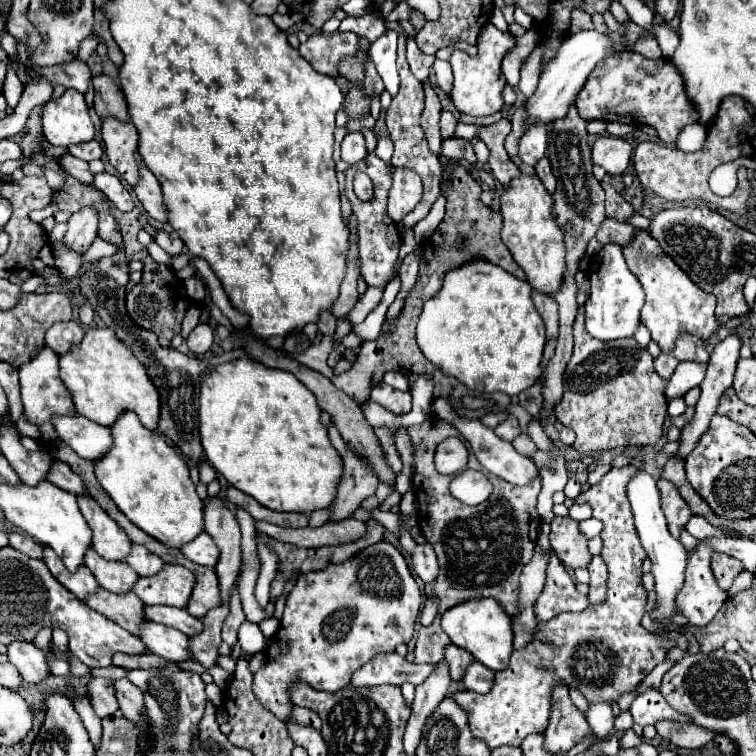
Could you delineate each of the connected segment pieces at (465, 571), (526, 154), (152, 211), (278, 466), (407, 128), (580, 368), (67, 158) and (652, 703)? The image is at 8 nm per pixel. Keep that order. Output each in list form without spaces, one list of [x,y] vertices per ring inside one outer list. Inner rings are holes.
[[[428,417],[422,425],[410,427],[410,437],[414,439],[414,451],[416,451],[416,459],[414,459],[414,477],[412,477],[412,485],[414,491],[418,491],[418,495],[422,497],[422,509],[418,513],[418,525],[426,537],[426,541],[434,547],[436,555],[438,555],[438,565],[440,565],[440,573],[432,583],[426,583],[426,597],[436,597],[438,599],[438,615],[434,619],[434,623],[430,627],[422,627],[418,631],[416,637],[416,659],[414,663],[440,663],[444,659],[444,649],[446,645],[450,645],[448,635],[442,631],[440,627],[440,617],[446,609],[460,605],[468,599],[476,599],[476,597],[484,597],[482,593],[490,593],[490,597],[494,597],[496,601],[502,603],[502,607],[506,607],[506,611],[510,615],[518,615],[518,577],[522,571],[522,565],[526,565],[530,561],[530,555],[534,551],[536,539],[538,539],[538,527],[540,527],[540,517],[536,513],[536,497],[538,497],[538,485],[528,483],[526,487],[518,487],[518,485],[510,485],[490,473],[486,473],[488,477],[492,477],[494,483],[494,493],[490,495],[490,499],[478,507],[468,507],[462,505],[458,499],[452,497],[450,493],[450,481],[452,477],[448,475],[440,475],[434,467],[434,451],[436,445],[442,443],[446,437],[456,437],[458,433],[454,431],[454,427],[450,427],[448,423],[442,423],[442,419],[434,419]]]
[[[534,123],[524,137],[518,143],[518,157],[522,159],[522,163],[528,165],[536,165],[544,153],[546,153],[546,145],[548,145],[548,135],[546,135],[546,125],[544,123]]]
[[[138,159],[138,165],[140,165],[140,183],[134,187],[142,207],[148,211],[148,215],[166,225],[168,223],[168,209],[162,201],[162,187],[158,183],[158,179],[146,169],[146,165],[142,163],[142,159]]]
[[[254,359],[224,363],[202,375],[200,439],[206,459],[232,487],[252,495],[260,505],[272,511],[310,515],[316,509],[330,507],[336,497],[336,487],[342,479],[342,457],[332,447],[320,413],[322,409],[318,407],[314,393],[292,373],[270,369]]]
[[[400,35],[400,41],[398,41],[398,73],[400,73],[400,91],[398,95],[392,97],[392,103],[386,111],[386,127],[388,127],[388,133],[394,141],[394,155],[390,159],[390,163],[394,167],[408,167],[412,171],[416,171],[422,179],[422,185],[424,185],[424,195],[420,199],[420,203],[416,205],[416,209],[406,215],[402,219],[402,225],[404,225],[404,235],[402,235],[402,247],[400,247],[400,261],[412,253],[418,243],[414,241],[414,233],[412,233],[412,225],[416,225],[420,219],[424,219],[428,215],[428,211],[432,209],[434,201],[438,199],[440,195],[440,179],[442,179],[442,165],[438,161],[438,157],[428,149],[428,143],[426,143],[426,137],[424,137],[424,131],[420,127],[420,113],[422,113],[422,107],[424,107],[424,89],[422,89],[422,83],[412,75],[408,63],[406,63],[406,37]]]
[[[580,307],[574,323],[574,355],[564,373],[564,397],[554,409],[556,419],[570,427],[576,433],[574,449],[584,455],[602,453],[616,447],[628,445],[654,445],[662,437],[662,427],[666,421],[666,381],[654,371],[652,355],[646,347],[640,347],[636,339],[616,339],[616,341],[598,341],[586,333],[584,327],[584,309]]]
[[[64,155],[64,157],[60,159],[60,165],[62,165],[64,171],[68,171],[70,175],[74,175],[74,177],[76,177],[80,183],[84,183],[84,185],[90,185],[90,183],[94,181],[94,173],[90,171],[88,163],[82,161],[82,159],[76,159],[76,157],[72,157],[72,155]]]
[[[646,689],[642,691],[634,701],[632,701],[632,707],[630,707],[630,713],[634,717],[634,723],[638,725],[652,725],[652,723],[658,723],[664,721],[664,719],[678,719],[678,713],[674,707],[670,707],[666,703],[666,699],[662,697],[660,689]]]

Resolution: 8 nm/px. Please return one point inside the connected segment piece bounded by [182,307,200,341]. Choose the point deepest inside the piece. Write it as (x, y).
(190, 321)

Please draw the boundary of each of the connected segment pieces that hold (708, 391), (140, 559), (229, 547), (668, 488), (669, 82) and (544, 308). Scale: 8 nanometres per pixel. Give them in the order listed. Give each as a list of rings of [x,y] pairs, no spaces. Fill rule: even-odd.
[[[730,335],[730,337],[726,337],[724,341],[720,341],[720,343],[714,347],[712,357],[710,357],[710,363],[708,363],[706,377],[704,377],[704,381],[700,383],[700,391],[702,391],[702,395],[700,395],[700,401],[698,401],[698,405],[696,405],[696,413],[694,413],[692,421],[682,429],[680,449],[678,449],[676,455],[686,457],[686,455],[696,447],[698,439],[702,437],[702,433],[706,433],[706,427],[710,425],[710,419],[712,419],[712,415],[716,413],[716,407],[718,407],[718,399],[720,399],[720,395],[726,391],[726,387],[732,385],[732,377],[734,377],[734,371],[736,371],[736,361],[738,361],[738,351],[740,351],[740,347],[742,347],[742,341],[740,341],[738,335]]]
[[[134,545],[130,551],[130,559],[126,561],[140,577],[150,577],[156,575],[158,571],[162,571],[162,567],[166,565],[158,555],[150,553],[146,547],[142,545]]]
[[[212,497],[208,503],[206,503],[206,533],[214,539],[214,543],[218,543],[218,549],[222,551],[222,559],[218,561],[216,565],[216,573],[218,573],[218,579],[220,579],[220,591],[222,591],[222,599],[226,603],[226,599],[230,597],[230,587],[234,585],[236,581],[236,575],[238,575],[238,569],[240,569],[240,563],[242,563],[242,549],[240,549],[240,525],[236,521],[236,515],[230,511],[228,503],[220,497]]]
[[[660,479],[658,481],[658,491],[660,491],[660,497],[662,497],[662,511],[666,515],[666,521],[668,521],[668,529],[672,533],[672,537],[680,537],[680,531],[686,527],[686,523],[690,521],[692,517],[692,511],[690,507],[686,505],[686,501],[680,497],[678,489],[666,481],[666,479]]]
[[[622,51],[610,55],[590,73],[584,89],[576,97],[578,113],[592,121],[618,121],[630,125],[650,125],[658,131],[660,141],[676,145],[682,127],[698,123],[698,111],[686,95],[684,79],[670,59],[646,59],[640,53]]]
[[[532,291],[532,299],[536,303],[536,309],[540,311],[544,323],[546,323],[546,335],[548,339],[556,339],[558,337],[558,307],[554,297],[544,295],[540,291]]]

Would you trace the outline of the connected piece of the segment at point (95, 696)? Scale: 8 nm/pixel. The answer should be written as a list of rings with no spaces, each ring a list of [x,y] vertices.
[[[96,677],[96,679],[90,681],[88,691],[90,691],[92,707],[94,707],[98,717],[104,719],[104,717],[110,717],[110,715],[114,715],[118,711],[118,699],[116,699],[114,681]]]

